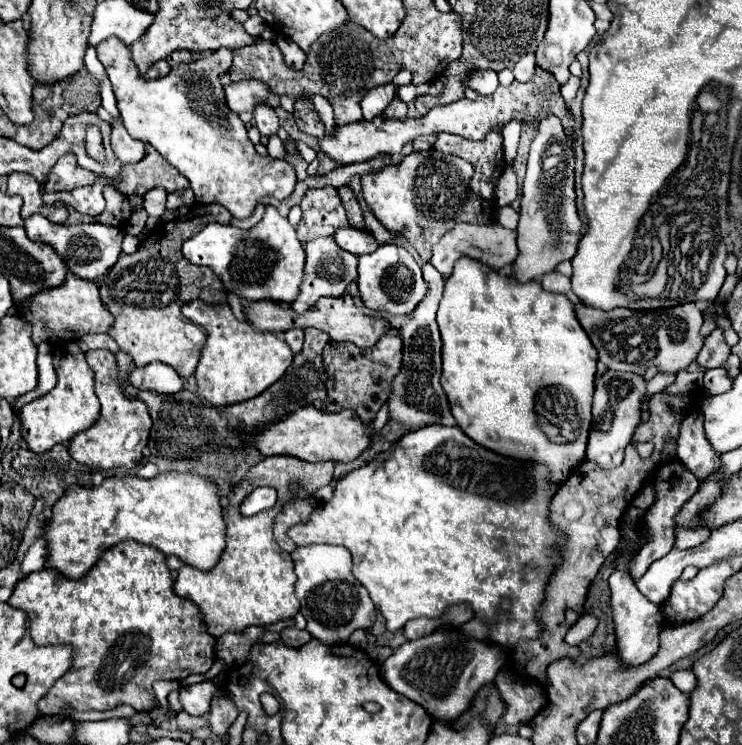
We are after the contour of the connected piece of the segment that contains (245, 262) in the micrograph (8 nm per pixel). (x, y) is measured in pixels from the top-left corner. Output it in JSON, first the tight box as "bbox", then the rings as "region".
{"bbox":[182,207,306,301],"region":[[[266,207],[262,221],[250,231],[234,225],[210,223],[200,233],[184,241],[182,255],[202,267],[210,267],[224,287],[246,301],[296,301],[300,295],[300,281],[304,277],[306,251],[296,237],[296,229],[274,207]]]}

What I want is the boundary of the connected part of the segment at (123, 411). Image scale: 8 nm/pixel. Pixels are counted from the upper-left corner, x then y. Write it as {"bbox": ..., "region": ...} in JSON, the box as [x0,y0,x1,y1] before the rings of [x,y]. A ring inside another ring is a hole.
{"bbox":[70,349,152,469],"region":[[[108,349],[88,351],[86,361],[96,375],[96,395],[102,403],[102,411],[100,421],[92,429],[86,429],[72,439],[70,455],[90,469],[138,467],[142,461],[142,449],[148,443],[148,433],[152,427],[148,407],[142,401],[130,401],[124,397],[124,393],[120,391],[120,381],[116,377],[116,359]]]}

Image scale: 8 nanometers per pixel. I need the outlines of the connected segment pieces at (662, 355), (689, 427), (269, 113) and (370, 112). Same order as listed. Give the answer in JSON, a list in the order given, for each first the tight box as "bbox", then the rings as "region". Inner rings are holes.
[{"bbox":[576,303,704,375],"region":[[[696,303],[678,305],[672,309],[656,311],[630,311],[630,309],[612,309],[602,311],[588,305],[576,305],[576,317],[590,341],[598,349],[600,361],[614,371],[630,371],[644,375],[644,371],[656,365],[660,371],[676,373],[686,369],[700,353],[704,337],[700,335],[702,327],[702,309]]]},{"bbox":[676,411,720,481],"region":[[[694,411],[684,419],[676,445],[678,445],[676,457],[684,465],[688,465],[688,469],[692,473],[696,473],[696,477],[700,477],[700,481],[706,479],[708,475],[712,475],[712,471],[716,471],[720,467],[720,457],[716,455],[712,445],[708,445],[708,441],[706,441],[700,411]]]},{"bbox":[254,101,278,135],"region":[[[260,101],[260,105],[254,107],[254,121],[256,121],[256,127],[262,135],[274,135],[278,131],[278,115],[276,111],[266,103],[266,101]]]},{"bbox":[362,83,396,119],"region":[[[390,83],[390,85],[380,85],[372,91],[368,91],[362,99],[362,113],[364,113],[364,119],[374,119],[378,115],[382,115],[382,111],[392,103],[394,99],[394,93],[396,93],[396,83]]]}]

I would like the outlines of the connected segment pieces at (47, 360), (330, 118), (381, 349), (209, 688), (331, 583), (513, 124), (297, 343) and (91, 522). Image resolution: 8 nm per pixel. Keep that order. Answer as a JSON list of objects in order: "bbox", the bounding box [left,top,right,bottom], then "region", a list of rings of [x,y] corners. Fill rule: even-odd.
[{"bbox":[13,347,57,413],"region":[[[44,347],[38,351],[37,355],[37,367],[38,367],[38,385],[34,391],[28,392],[25,395],[19,397],[13,406],[13,410],[17,413],[24,405],[37,399],[50,390],[52,390],[56,383],[57,377],[53,365],[53,355],[50,350],[45,352]]]},{"bbox":[314,95,336,135],"region":[[[317,95],[317,106],[314,106],[317,110],[320,119],[325,125],[326,135],[331,135],[336,127],[336,123],[333,115],[333,108],[327,99]]]},{"bbox":[324,335,402,425],"region":[[[384,335],[374,347],[360,349],[352,343],[328,343],[324,347],[324,365],[328,373],[328,411],[354,409],[364,425],[372,423],[378,409],[390,395],[390,383],[402,365],[402,339],[398,335]]]},{"bbox":[180,681,216,715],"region":[[[202,681],[196,685],[188,685],[180,689],[180,703],[182,709],[190,715],[206,715],[210,711],[210,699],[216,687],[212,681]]]},{"bbox":[292,545,376,645],"region":[[[306,545],[292,551],[294,569],[298,575],[296,597],[306,617],[308,633],[320,639],[324,645],[348,643],[348,637],[356,629],[370,629],[376,619],[376,609],[368,591],[352,577],[352,555],[338,545]]]},{"bbox":[502,119,522,163],"region":[[[512,119],[512,121],[508,121],[508,129],[502,131],[502,135],[504,135],[504,157],[506,157],[506,163],[510,163],[516,157],[520,129],[522,129],[522,123],[516,121],[516,119]]]},{"bbox":[286,329,304,353],"region":[[[302,329],[286,331],[286,343],[290,345],[290,349],[292,349],[294,353],[300,353],[300,349],[302,349],[302,339],[304,339],[304,331],[302,331]]]},{"bbox":[44,471,226,579],"region":[[[168,471],[152,479],[108,477],[100,487],[70,487],[52,513],[50,527],[44,533],[48,541],[46,567],[58,569],[68,579],[84,577],[104,551],[126,539],[152,545],[164,555],[176,555],[202,571],[212,571],[226,549],[224,507],[218,485],[196,473]]]}]

